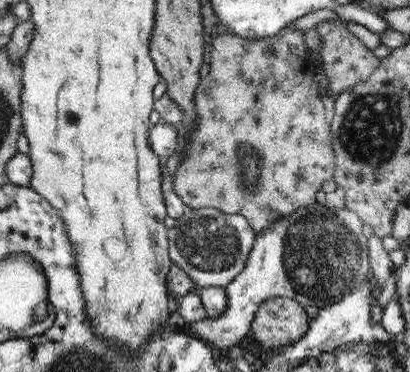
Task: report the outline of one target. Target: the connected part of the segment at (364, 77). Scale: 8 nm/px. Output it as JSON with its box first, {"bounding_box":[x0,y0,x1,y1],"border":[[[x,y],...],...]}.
{"bounding_box":[315,17,381,97],"border":[[[341,17],[323,20],[315,26],[315,29],[319,33],[320,41],[323,41],[320,47],[320,55],[323,59],[321,68],[330,83],[328,88],[333,91],[333,96],[336,97],[359,83],[367,82],[376,67],[380,66],[381,58],[375,56],[374,51],[371,51],[369,47],[365,47],[359,37],[347,28],[347,24]]]}

